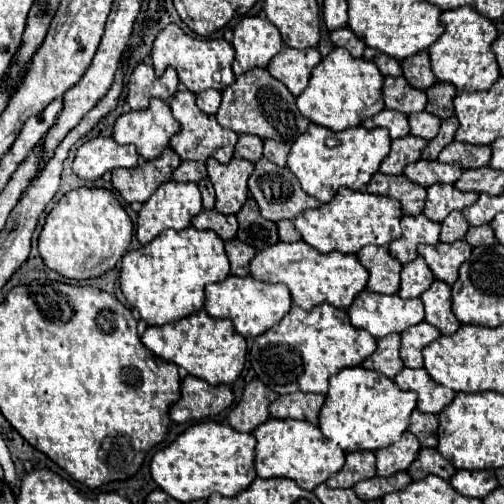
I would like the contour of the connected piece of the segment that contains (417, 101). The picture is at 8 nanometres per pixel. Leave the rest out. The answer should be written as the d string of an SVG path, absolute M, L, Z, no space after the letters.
M387 76L383 80L383 102L387 110L397 110L409 116L425 108L427 96L423 90L415 90L413 86L409 86L403 76Z

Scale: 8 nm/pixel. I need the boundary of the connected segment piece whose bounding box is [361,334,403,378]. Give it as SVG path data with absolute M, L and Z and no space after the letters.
M391 334L377 340L377 350L363 360L363 368L385 374L387 378L395 378L395 374L403 368L399 358L399 334Z

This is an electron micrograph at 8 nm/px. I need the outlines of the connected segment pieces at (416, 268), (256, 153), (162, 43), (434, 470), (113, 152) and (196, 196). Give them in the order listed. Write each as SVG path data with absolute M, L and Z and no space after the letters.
M417 256L413 262L403 266L401 286L399 286L397 294L401 298L417 298L417 296L421 296L425 292L427 286L431 286L433 280L435 280L435 276L431 274L425 260L421 256Z
M239 134L237 146L235 146L235 156L245 158L249 162L255 162L263 156L263 140L255 134Z
M167 24L167 28L163 28L157 34L153 42L153 52L151 52L155 74L163 76L165 68L173 66L179 74L179 82L185 84L187 90L191 90L193 94L199 94L209 88L221 90L227 84L231 84L235 80L231 72L233 56L235 56L233 46L225 38L193 38L185 34L177 24Z
M421 448L417 460L407 468L407 474L411 476L411 480L421 480L427 474L449 478L455 474L455 466L443 456L439 456L435 448Z
M91 138L77 148L73 172L83 180L95 180L113 168L133 168L137 162L135 146L119 146L113 138Z
M169 180L167 184L161 184L155 194L143 202L143 208L139 210L137 216L137 230L135 236L141 244L147 244L151 238L155 238L159 232L173 228L173 230L183 230L191 224L191 218L203 210L201 206L201 194L195 182L173 182Z

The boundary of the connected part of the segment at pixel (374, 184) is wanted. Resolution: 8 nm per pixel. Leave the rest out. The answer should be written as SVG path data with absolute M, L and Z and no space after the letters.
M375 172L371 182L367 184L367 192L379 196L391 196L399 200L403 206L403 214L415 216L423 212L425 190L419 184L407 180L405 176L389 176L389 174Z

